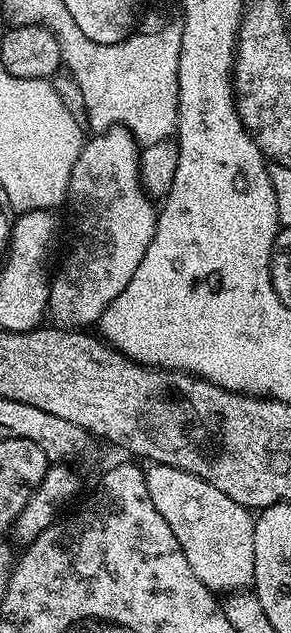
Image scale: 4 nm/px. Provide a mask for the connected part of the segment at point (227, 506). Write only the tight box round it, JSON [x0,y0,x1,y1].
[145,463,256,595]

